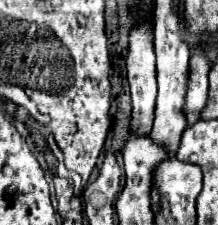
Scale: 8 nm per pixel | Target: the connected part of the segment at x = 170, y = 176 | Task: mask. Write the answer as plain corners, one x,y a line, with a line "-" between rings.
178,158
164,160
156,168
154,188
158,192
200,192
202,170
198,164
182,162

